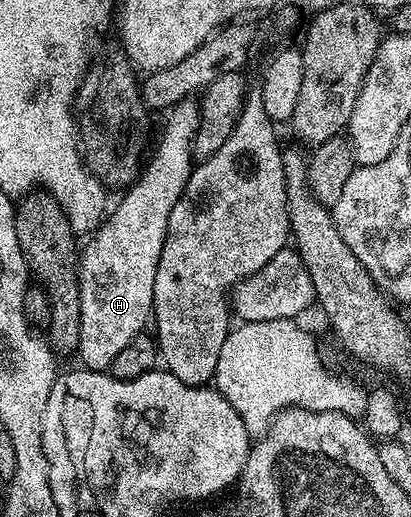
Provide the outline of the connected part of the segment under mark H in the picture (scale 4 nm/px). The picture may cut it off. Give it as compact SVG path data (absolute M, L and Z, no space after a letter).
M195 100L180 101L167 110L168 122L164 125L164 134L156 145L156 154L147 158L142 172L135 182L127 186L124 198L115 205L100 223L100 228L87 238L88 246L83 246L78 257L80 270L80 347L79 364L85 369L97 371L111 370L118 351L134 339L134 335L145 332L147 323L153 316L152 300L154 299L154 275L158 275L158 259L162 255L162 247L166 243L166 227L170 223L170 211L174 211L174 203L182 195L186 183L194 168L192 144L200 122L200 106Z

